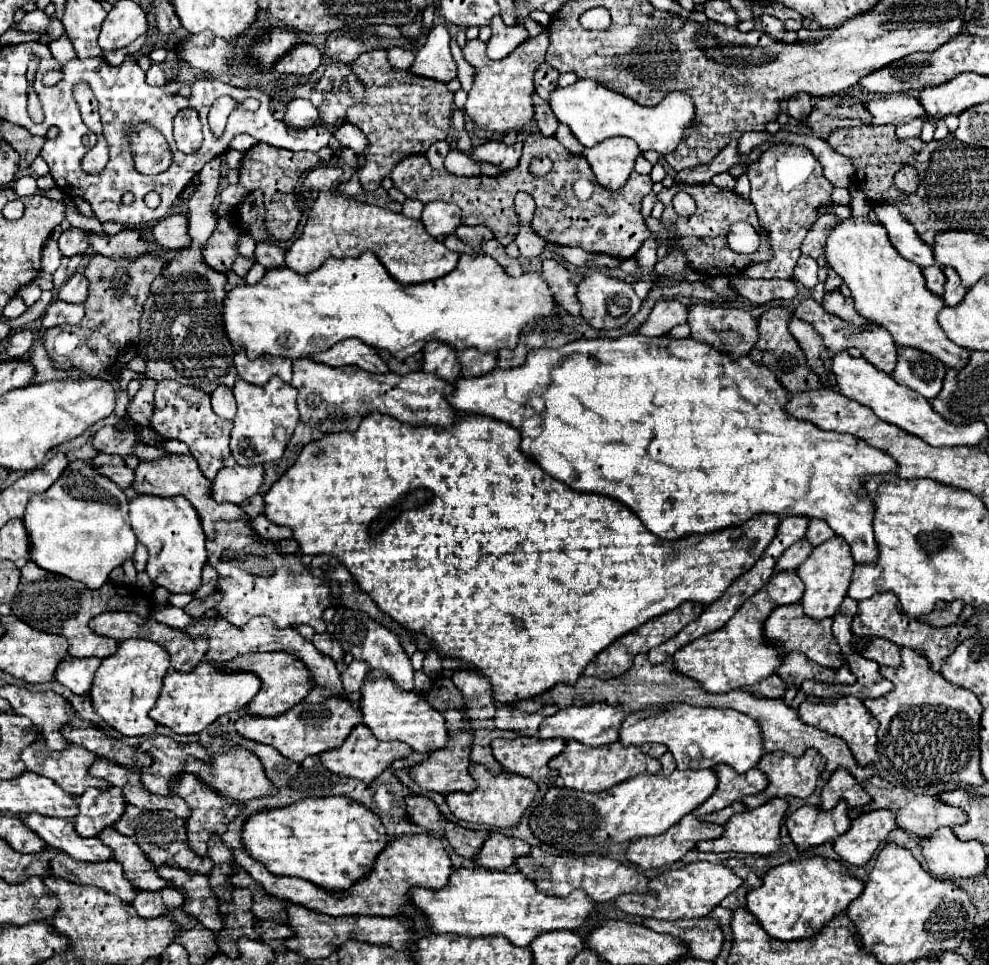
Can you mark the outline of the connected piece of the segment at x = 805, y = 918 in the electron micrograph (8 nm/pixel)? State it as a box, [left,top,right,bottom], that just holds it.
[747,857,863,941]

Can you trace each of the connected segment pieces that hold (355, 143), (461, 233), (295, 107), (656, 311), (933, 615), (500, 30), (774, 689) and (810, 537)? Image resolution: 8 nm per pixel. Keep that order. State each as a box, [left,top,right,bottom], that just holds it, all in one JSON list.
[[333,123,365,155],[455,225,493,247],[285,99,319,129],[637,299,687,337],[921,600,963,627],[487,15,529,61],[751,675,787,699],[805,519,835,547]]

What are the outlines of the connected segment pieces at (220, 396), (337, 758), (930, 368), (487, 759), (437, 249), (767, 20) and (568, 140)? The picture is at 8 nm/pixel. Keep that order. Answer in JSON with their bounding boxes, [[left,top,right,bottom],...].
[[211,385,235,421],[321,723,413,783],[891,347,947,399],[469,745,503,775],[285,165,459,285],[761,15,785,39],[555,125,585,155]]

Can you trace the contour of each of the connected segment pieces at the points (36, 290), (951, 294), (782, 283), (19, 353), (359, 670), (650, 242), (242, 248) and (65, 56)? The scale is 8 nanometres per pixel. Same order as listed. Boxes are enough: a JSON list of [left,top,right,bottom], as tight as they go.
[[18,281,42,307],[941,267,967,307],[733,277,797,305],[7,331,33,359],[341,661,369,695],[637,235,657,267],[237,233,255,257],[49,33,77,63]]

